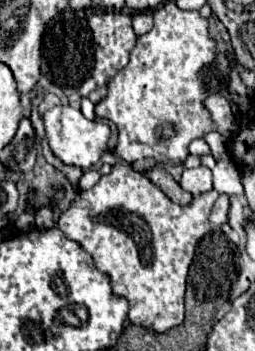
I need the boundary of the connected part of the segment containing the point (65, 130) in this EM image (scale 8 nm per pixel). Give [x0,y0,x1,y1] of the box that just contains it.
[43,106,111,170]

